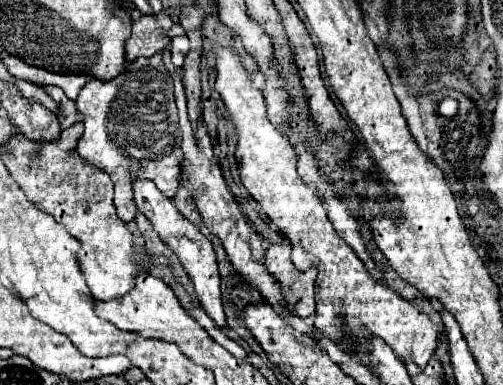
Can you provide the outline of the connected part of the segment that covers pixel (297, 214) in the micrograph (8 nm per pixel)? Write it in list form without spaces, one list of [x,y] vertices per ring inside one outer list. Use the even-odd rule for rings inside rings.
[[[212,42],[212,48],[216,54],[216,92],[222,96],[238,134],[234,156],[238,162],[240,180],[246,186],[248,194],[270,216],[274,226],[290,240],[292,262],[298,266],[298,270],[306,270],[308,266],[318,268],[314,326],[324,336],[338,342],[342,350],[366,352],[368,348],[360,334],[360,326],[364,326],[372,336],[380,336],[400,360],[404,356],[412,356],[412,360],[420,368],[424,368],[436,348],[436,324],[428,318],[428,314],[416,310],[412,302],[404,300],[392,288],[380,284],[370,276],[364,262],[334,230],[326,214],[324,198],[316,192],[314,186],[306,184],[298,176],[298,154],[284,134],[282,126],[270,122],[266,114],[264,94],[252,84],[250,74],[242,64],[242,56],[232,46],[222,46],[218,42]],[[336,316],[344,316],[346,320],[334,320]],[[344,334],[356,336],[354,346],[344,346]]]

